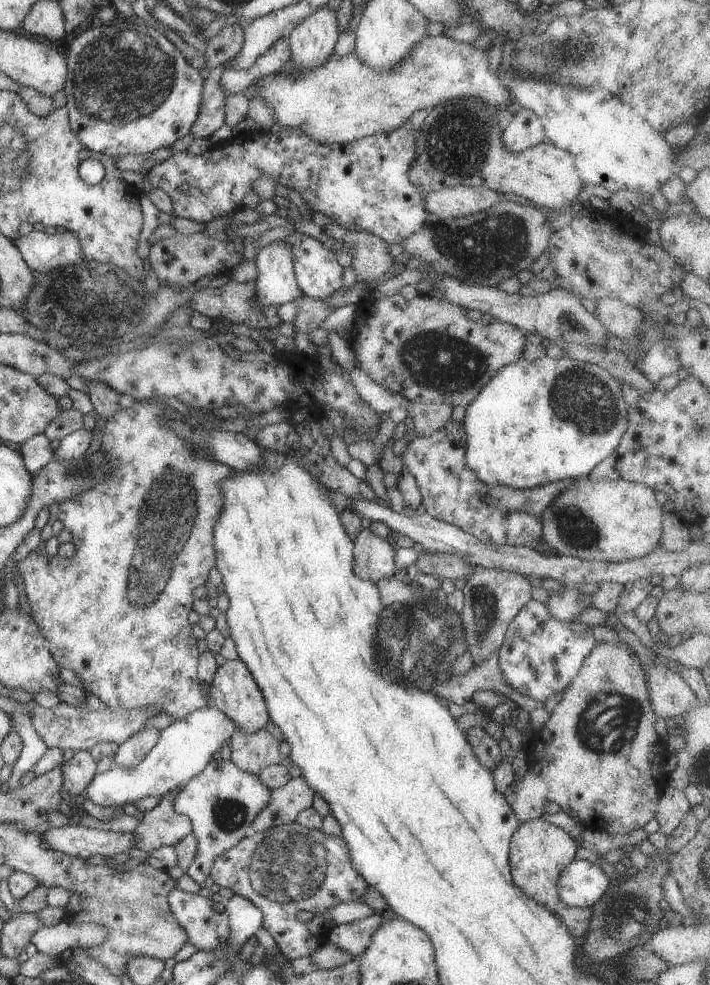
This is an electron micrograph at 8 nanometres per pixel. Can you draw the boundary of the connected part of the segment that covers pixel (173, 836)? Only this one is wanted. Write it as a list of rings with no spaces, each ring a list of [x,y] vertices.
[[[178,787],[168,791],[157,806],[145,812],[143,820],[132,833],[135,836],[135,846],[140,850],[150,852],[161,846],[174,846],[193,832],[190,817],[174,808],[174,799],[180,790]]]

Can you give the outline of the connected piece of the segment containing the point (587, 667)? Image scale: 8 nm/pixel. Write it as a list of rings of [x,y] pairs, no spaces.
[[[620,640],[614,642],[597,642],[592,649],[592,652],[584,659],[578,674],[572,679],[572,682],[562,691],[561,701],[553,710],[549,721],[544,724],[544,728],[534,736],[534,756],[529,758],[529,769],[520,780],[520,782],[513,782],[505,792],[506,800],[512,807],[514,814],[518,820],[523,823],[529,820],[540,819],[543,812],[545,802],[552,801],[558,804],[562,811],[568,816],[579,820],[585,828],[598,829],[599,831],[606,831],[611,835],[628,834],[634,832],[638,828],[643,828],[650,820],[655,818],[657,813],[657,806],[661,791],[666,782],[666,774],[662,773],[662,767],[665,765],[669,754],[666,755],[666,748],[658,744],[658,733],[654,729],[654,724],[658,718],[657,714],[651,705],[651,698],[648,690],[647,674],[640,664],[638,657],[632,656],[631,648],[624,642],[625,645],[618,644]]]

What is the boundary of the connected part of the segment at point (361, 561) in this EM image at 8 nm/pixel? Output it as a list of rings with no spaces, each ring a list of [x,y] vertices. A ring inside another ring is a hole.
[[[362,528],[353,540],[353,569],[357,577],[377,584],[379,580],[394,577],[395,551],[386,539],[378,537],[369,528]]]

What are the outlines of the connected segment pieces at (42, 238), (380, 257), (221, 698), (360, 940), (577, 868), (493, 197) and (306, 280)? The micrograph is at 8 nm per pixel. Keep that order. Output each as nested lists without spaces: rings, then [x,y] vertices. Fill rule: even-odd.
[[[34,229],[27,235],[16,237],[13,243],[20,249],[32,271],[45,273],[66,265],[80,264],[85,260],[81,240],[72,231],[58,230],[56,234],[48,234]]]
[[[330,222],[324,232],[335,240],[349,244],[352,251],[352,268],[358,276],[358,283],[373,284],[394,264],[389,253],[389,243],[376,235],[348,230],[345,226]]]
[[[240,659],[224,662],[218,667],[210,685],[210,704],[233,720],[238,729],[247,733],[255,733],[264,729],[268,724],[270,715],[266,699],[245,662]]]
[[[372,913],[369,917],[332,926],[327,938],[338,948],[359,957],[368,948],[375,930],[386,920],[387,914]]]
[[[574,859],[559,876],[557,889],[561,906],[592,908],[604,896],[611,882],[599,864]]]
[[[466,185],[430,191],[423,196],[427,211],[446,219],[461,219],[509,198],[505,193],[486,187]]]
[[[299,231],[292,232],[283,242],[291,248],[297,283],[304,295],[327,299],[343,286],[344,267],[321,242]]]

